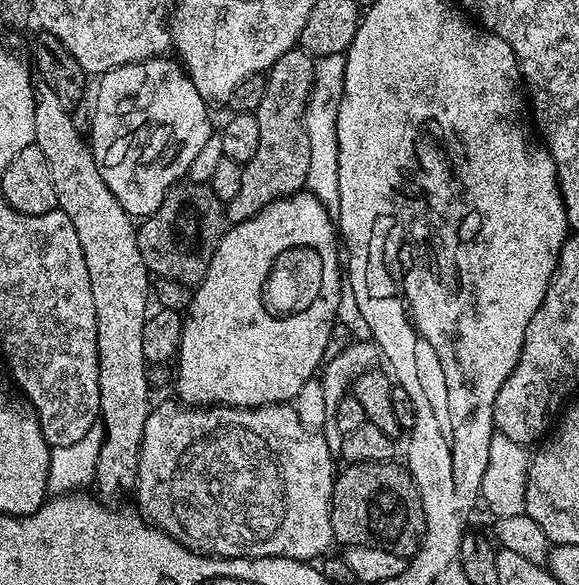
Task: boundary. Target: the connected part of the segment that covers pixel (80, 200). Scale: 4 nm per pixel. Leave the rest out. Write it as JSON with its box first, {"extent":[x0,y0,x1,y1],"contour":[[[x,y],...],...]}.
{"extent":[34,82,150,497],"contour":[[[43,82],[35,85],[36,109],[34,110],[34,142],[42,154],[46,154],[46,162],[50,166],[50,178],[54,182],[56,207],[74,222],[74,230],[78,230],[78,242],[82,242],[82,254],[86,258],[86,270],[90,274],[90,290],[94,294],[94,310],[96,311],[96,345],[100,358],[100,420],[104,430],[104,441],[98,454],[94,488],[101,497],[120,496],[123,492],[131,493],[136,487],[136,471],[138,470],[138,454],[142,446],[142,430],[146,430],[146,418],[150,411],[148,404],[148,371],[149,365],[142,350],[142,334],[144,322],[149,315],[150,273],[146,262],[142,262],[142,250],[136,242],[137,225],[133,217],[110,194],[110,188],[100,177],[100,167],[95,164],[92,149],[80,138],[76,124],[72,121],[69,109]]]}

